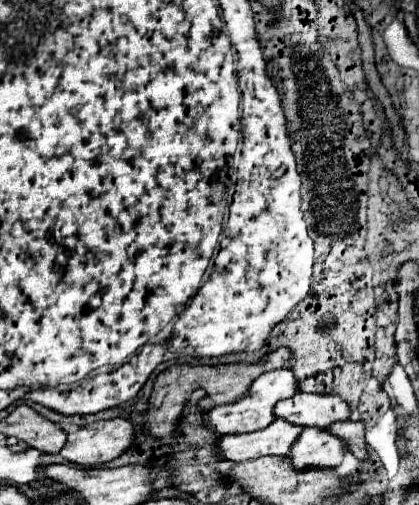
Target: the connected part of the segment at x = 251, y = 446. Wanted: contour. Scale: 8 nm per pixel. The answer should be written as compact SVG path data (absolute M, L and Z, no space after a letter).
M275 419L267 429L245 435L223 435L219 439L221 457L241 463L263 455L287 455L303 427L285 419Z

